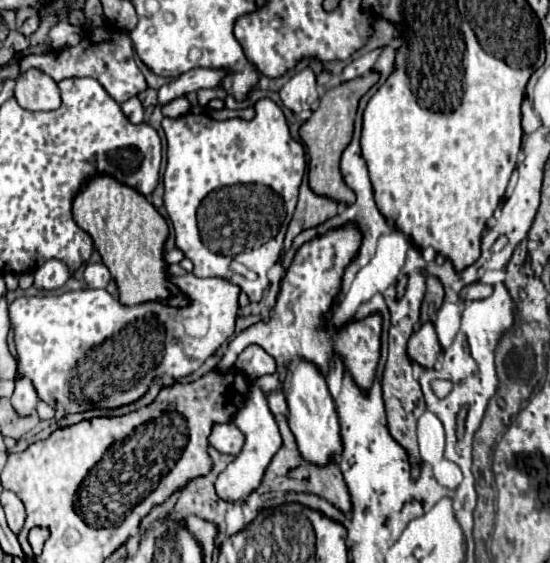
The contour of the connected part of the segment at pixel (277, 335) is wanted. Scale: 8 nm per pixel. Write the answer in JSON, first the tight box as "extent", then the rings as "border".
{"extent":[215,225,381,389],"border":[[[347,225],[341,229],[333,229],[323,237],[317,237],[309,243],[305,243],[285,279],[281,285],[281,291],[277,295],[277,303],[273,307],[273,315],[267,321],[255,323],[243,333],[235,337],[235,341],[229,343],[227,353],[219,359],[215,369],[219,373],[231,371],[235,357],[247,347],[247,345],[261,345],[269,355],[275,357],[277,365],[281,363],[291,363],[297,357],[303,357],[307,361],[313,361],[323,373],[327,373],[329,365],[329,353],[335,353],[343,365],[351,371],[355,383],[361,389],[369,389],[377,361],[379,361],[379,345],[381,345],[381,317],[371,315],[363,321],[343,325],[339,329],[327,329],[327,315],[329,315],[329,305],[333,303],[333,297],[337,295],[337,289],[341,289],[341,277],[345,271],[345,265],[355,257],[357,249],[361,245],[361,233],[357,233],[357,225]]]}

